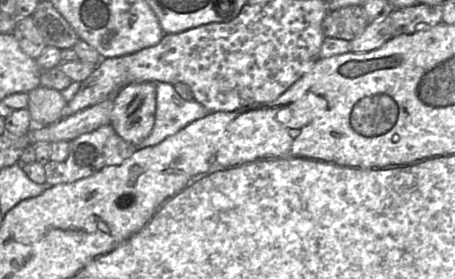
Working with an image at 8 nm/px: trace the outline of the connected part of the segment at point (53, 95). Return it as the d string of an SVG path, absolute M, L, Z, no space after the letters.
M38 86L28 92L29 101L28 109L31 115L31 119L34 125L50 125L58 122L62 119L62 110L67 105L67 101L64 99L60 91Z

